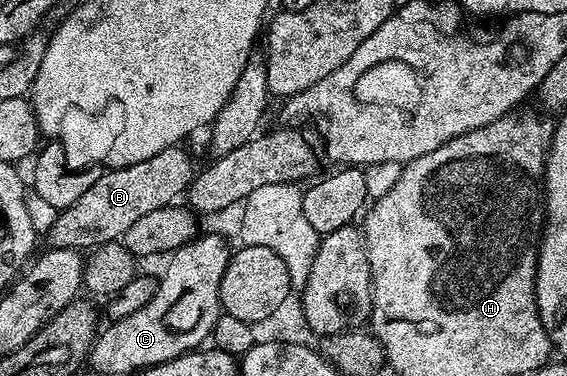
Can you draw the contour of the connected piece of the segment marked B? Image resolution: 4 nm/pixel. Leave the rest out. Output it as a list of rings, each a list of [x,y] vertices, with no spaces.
[[[181,145],[167,147],[159,151],[159,155],[151,155],[151,159],[143,159],[143,163],[131,163],[131,167],[102,172],[101,177],[95,179],[95,184],[82,197],[75,199],[71,207],[60,210],[55,223],[49,228],[47,240],[50,242],[48,244],[54,249],[92,251],[99,245],[120,242],[127,229],[134,226],[143,215],[150,214],[151,211],[159,208],[172,206],[178,200],[176,197],[184,198],[194,176],[193,161],[189,158],[188,151]]]

